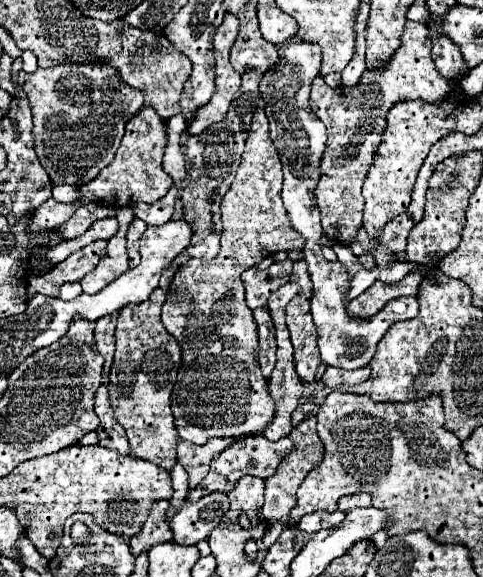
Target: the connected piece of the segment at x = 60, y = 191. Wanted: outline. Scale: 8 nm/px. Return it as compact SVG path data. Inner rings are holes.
M52 185L52 197L62 203L72 203L80 199L80 193L72 185Z

